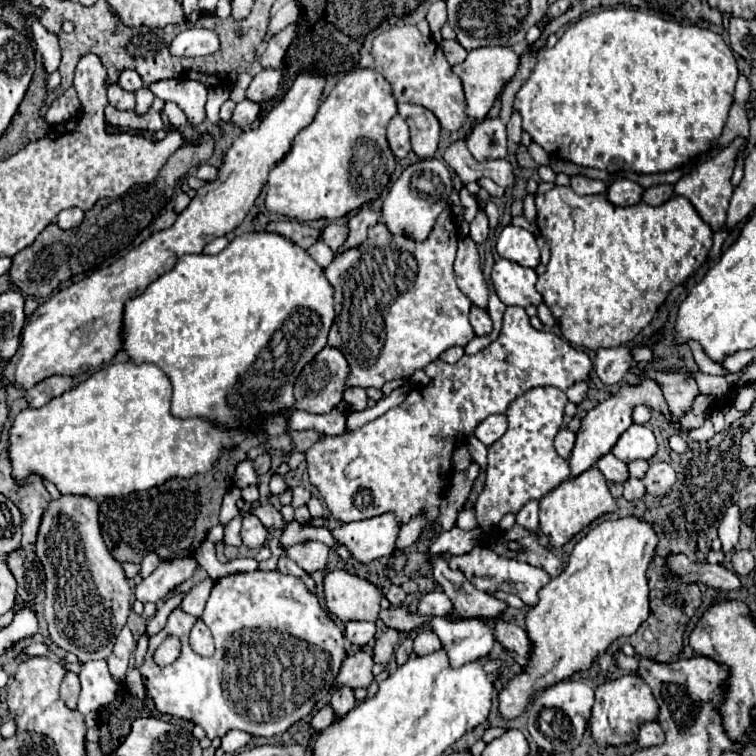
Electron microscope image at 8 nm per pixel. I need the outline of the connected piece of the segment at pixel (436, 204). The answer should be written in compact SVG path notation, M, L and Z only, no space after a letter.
M430 158L430 160L420 160L412 166L408 166L400 178L394 182L390 188L384 204L382 204L382 218L384 224L392 234L402 234L410 236L416 242L424 242L428 234L432 232L432 226L440 212L448 206L448 198L452 192L452 178L444 162Z

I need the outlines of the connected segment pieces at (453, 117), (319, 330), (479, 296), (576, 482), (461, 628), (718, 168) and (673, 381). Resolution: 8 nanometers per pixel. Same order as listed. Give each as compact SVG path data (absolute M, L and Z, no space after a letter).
M404 24L380 32L372 46L376 70L390 82L390 92L396 102L420 104L428 108L448 132L458 132L466 122L466 102L460 78L452 72L440 46L428 36L422 36L416 26Z
M252 232L252 234L242 234L236 236L220 254L208 256L208 254L188 254L182 256L176 266L162 274L158 280L154 280L144 294L130 298L124 306L124 316L122 316L122 350L130 356L134 364L156 364L170 380L172 384L172 414L176 418L202 418L208 420L212 426L220 428L254 428L258 436L262 436L262 428L254 426L254 422L248 422L248 416L256 422L262 418L268 418L270 414L284 414L294 408L294 396L292 388L302 372L302 368L326 346L326 336L330 332L334 320L334 290L328 284L324 270L306 254L306 250L298 248L290 240L286 240L280 234L270 234L270 232Z
M462 238L458 242L454 272L456 272L458 288L472 300L472 304L476 304L478 308L486 308L490 290L488 290L488 284L482 276L478 248L472 242L472 238Z
M590 468L578 478L564 480L556 490L546 494L540 500L540 532L548 536L548 542L554 548L564 546L570 538L574 538L580 530L592 524L602 514L610 514L616 510L616 502L610 496L608 484L598 468Z
M432 618L430 628L440 638L450 666L454 668L484 658L494 646L492 626L482 620L452 622L446 618Z
M736 136L718 156L714 156L712 160L696 166L690 174L682 176L674 184L674 194L686 196L694 204L694 208L698 210L702 220L706 224L710 224L710 228L714 232L726 222L726 210L728 210L728 204L730 204L730 196L734 192L734 186L730 184L730 178L732 178L732 172L734 172L734 166L736 166L736 156L738 156L738 152L740 152L740 148L744 144L746 144L746 138L744 136Z
M648 372L650 378L660 380L664 386L663 395L672 413L672 421L669 424L678 433L681 432L678 419L689 410L692 401L698 394L698 386L692 378L686 378L682 374L664 374L664 372Z

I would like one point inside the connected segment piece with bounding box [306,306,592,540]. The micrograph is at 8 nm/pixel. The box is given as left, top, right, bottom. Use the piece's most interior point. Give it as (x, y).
(401, 462)

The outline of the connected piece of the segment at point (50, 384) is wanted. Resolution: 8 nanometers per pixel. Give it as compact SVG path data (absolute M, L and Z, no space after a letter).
M50 376L42 382L38 382L32 390L26 392L26 400L32 408L40 408L44 406L50 398L54 396L60 396L68 390L74 388L74 380L70 376Z

